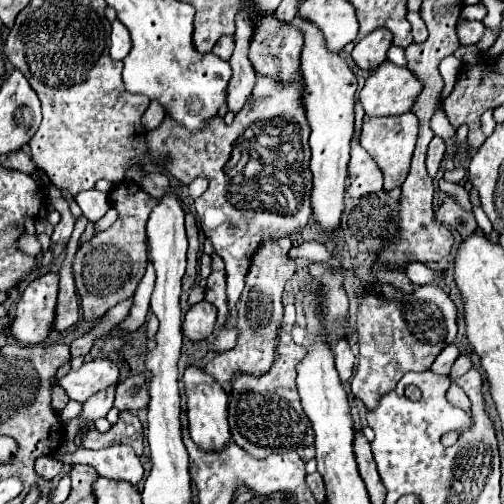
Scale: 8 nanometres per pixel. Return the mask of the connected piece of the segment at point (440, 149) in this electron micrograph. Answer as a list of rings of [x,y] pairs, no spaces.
[[[434,137],[434,139],[430,141],[428,159],[426,159],[426,167],[428,167],[428,175],[430,175],[430,177],[436,177],[438,169],[440,169],[440,163],[442,163],[442,159],[444,159],[444,153],[446,153],[444,139]]]

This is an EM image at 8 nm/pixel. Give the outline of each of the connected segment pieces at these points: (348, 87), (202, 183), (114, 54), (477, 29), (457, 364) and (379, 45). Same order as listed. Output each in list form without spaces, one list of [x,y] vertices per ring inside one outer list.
[[[298,21],[298,27],[304,33],[302,49],[302,75],[304,75],[304,105],[310,123],[310,171],[314,175],[312,187],[312,211],[316,221],[324,231],[334,233],[340,227],[340,217],[344,211],[344,191],[348,177],[350,161],[350,139],[354,133],[354,93],[356,93],[356,75],[350,71],[346,61],[328,51],[320,31],[308,21]]]
[[[196,177],[190,185],[188,185],[188,193],[190,193],[190,197],[200,197],[204,191],[206,191],[206,187],[208,187],[208,179],[206,177]]]
[[[114,21],[114,23],[112,23],[112,35],[110,35],[110,39],[112,39],[110,57],[116,59],[116,61],[124,59],[124,57],[128,55],[130,47],[132,47],[132,41],[130,41],[128,29],[126,29],[120,21]]]
[[[460,19],[456,25],[456,33],[460,37],[462,45],[472,45],[478,43],[484,35],[484,23],[482,21],[468,21],[468,19]]]
[[[462,353],[462,355],[460,355],[460,357],[454,361],[450,375],[452,375],[452,377],[458,377],[458,375],[466,373],[470,367],[472,367],[472,361],[470,361],[470,357],[468,357],[466,353]]]
[[[376,29],[356,43],[352,51],[352,61],[364,71],[372,71],[384,63],[390,45],[392,33],[388,33],[388,29]]]

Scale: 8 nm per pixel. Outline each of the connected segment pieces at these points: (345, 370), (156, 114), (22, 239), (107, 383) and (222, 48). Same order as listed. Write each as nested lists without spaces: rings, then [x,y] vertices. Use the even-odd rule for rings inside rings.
[[[340,339],[334,347],[334,353],[336,353],[336,371],[340,375],[340,381],[346,383],[354,369],[354,353],[350,351],[348,339]]]
[[[152,101],[150,107],[148,107],[148,111],[146,111],[146,115],[142,117],[142,125],[144,125],[146,131],[152,131],[152,129],[156,129],[162,121],[164,121],[164,109],[162,109],[160,103]]]
[[[22,233],[18,237],[18,241],[16,241],[16,249],[22,251],[24,255],[38,255],[38,253],[42,253],[40,243],[38,243],[38,239],[32,233]]]
[[[102,357],[86,361],[78,371],[70,371],[66,377],[60,379],[60,385],[68,393],[70,399],[84,403],[98,391],[108,387],[116,387],[120,383],[120,371],[114,361]]]
[[[230,35],[220,37],[220,41],[216,41],[216,45],[214,45],[214,49],[212,49],[212,53],[218,55],[220,59],[224,59],[224,61],[230,59],[232,51],[234,51],[234,37],[230,37]]]

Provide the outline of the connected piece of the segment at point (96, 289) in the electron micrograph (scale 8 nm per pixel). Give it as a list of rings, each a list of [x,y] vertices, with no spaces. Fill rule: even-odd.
[[[128,181],[116,183],[110,191],[110,199],[112,205],[118,209],[116,223],[110,229],[96,233],[84,245],[80,245],[72,263],[76,291],[82,301],[82,315],[84,321],[92,325],[96,325],[110,307],[114,307],[122,299],[132,297],[132,293],[136,291],[136,285],[146,271],[146,245],[144,245],[146,221],[152,207],[158,203],[158,199],[142,191],[140,185]],[[82,255],[84,255],[84,281],[82,281]]]

